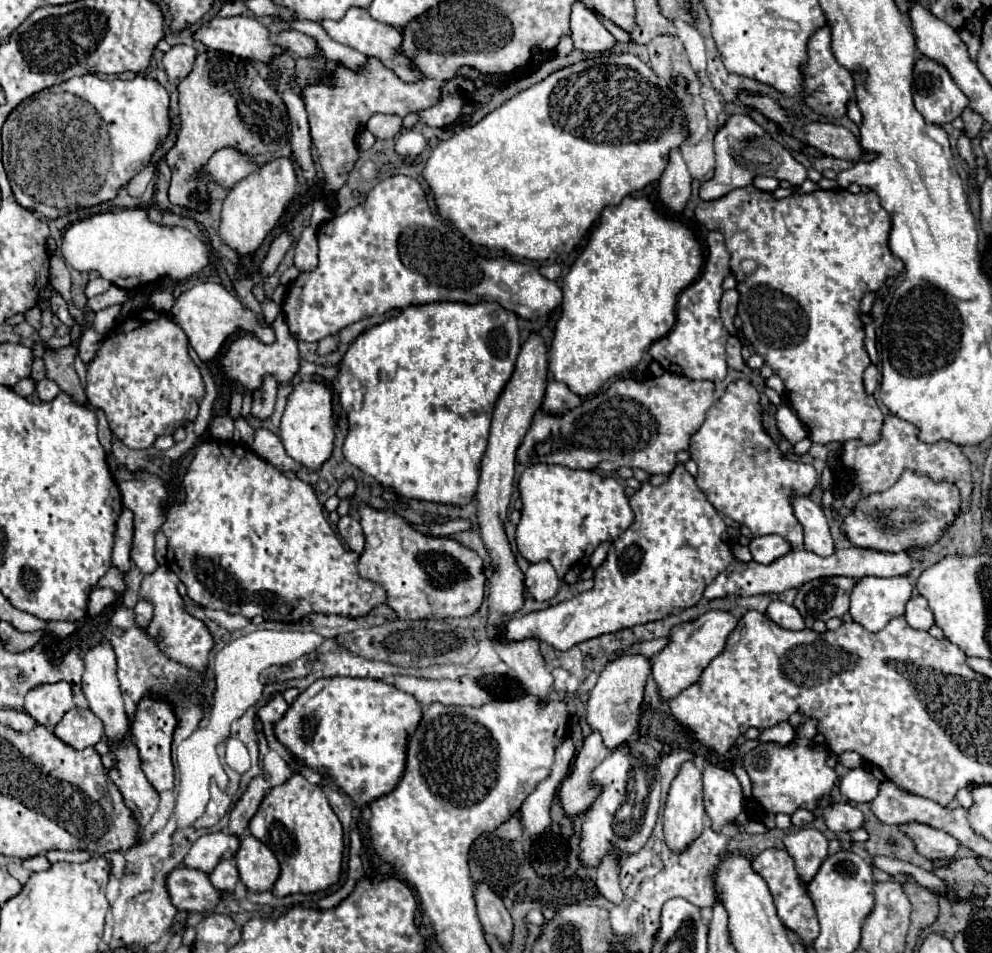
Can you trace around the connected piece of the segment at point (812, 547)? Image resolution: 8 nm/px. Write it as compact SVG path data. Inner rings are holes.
M792 496L794 516L804 528L804 548L820 556L830 556L834 552L834 542L830 536L828 520L820 506L816 506L808 496Z

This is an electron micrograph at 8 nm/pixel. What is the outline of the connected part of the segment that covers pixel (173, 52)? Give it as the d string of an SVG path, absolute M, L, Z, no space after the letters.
M186 44L172 46L162 58L168 80L176 82L176 80L182 80L184 76L188 76L194 60L196 60L196 50L192 46L186 46Z

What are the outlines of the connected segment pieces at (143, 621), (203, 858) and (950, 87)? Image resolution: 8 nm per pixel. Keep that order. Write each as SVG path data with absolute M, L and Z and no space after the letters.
M140 600L138 604L136 604L136 607L134 608L136 610L136 620L138 620L138 626L148 626L150 624L150 621L153 617L153 607L148 600Z
M210 832L200 836L188 856L186 856L186 868L196 868L202 872L210 872L210 868L214 868L214 864L218 864L218 860L222 858L232 858L236 854L240 846L240 838L230 834L230 832Z
M922 56L914 66L914 106L932 124L952 122L968 106L968 96L936 60Z

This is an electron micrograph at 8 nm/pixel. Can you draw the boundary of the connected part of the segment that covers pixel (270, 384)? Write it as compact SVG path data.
M266 376L262 388L254 392L254 402L252 402L252 416L256 420L268 420L274 412L274 402L276 402L276 380L272 376Z

